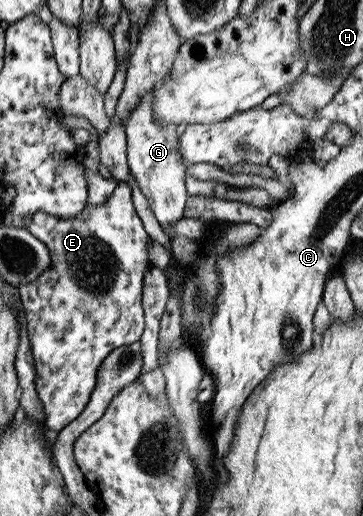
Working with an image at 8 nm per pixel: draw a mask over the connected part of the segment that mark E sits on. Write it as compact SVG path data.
M118 183L107 203L89 204L76 216L60 218L38 211L24 223L37 240L47 244L50 266L31 283L18 285L20 303L28 321L32 356L36 369L35 383L39 399L46 415L47 429L62 430L85 409L91 392L97 385L97 370L107 354L116 347L135 343L145 329L142 287L145 270L150 266L149 234L133 206L131 187Z

